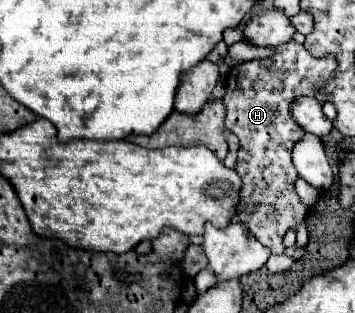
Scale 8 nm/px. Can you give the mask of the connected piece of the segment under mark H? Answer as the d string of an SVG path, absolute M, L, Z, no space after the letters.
M289 41L277 47L277 53L267 59L253 59L239 63L227 75L225 105L225 127L239 137L239 157L235 171L241 175L241 191L237 217L247 229L261 241L271 253L285 253L283 237L287 231L295 231L303 221L307 207L295 193L297 171L291 163L291 149L301 137L301 127L292 118L291 103L301 95L315 95L337 67L333 57L315 59L303 45Z

